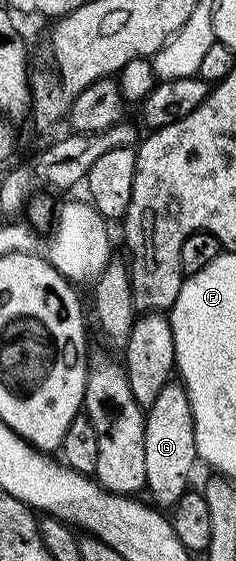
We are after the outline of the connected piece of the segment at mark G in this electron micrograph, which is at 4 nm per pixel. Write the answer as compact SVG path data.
M170 380L160 390L155 404L145 410L145 431L143 432L143 453L147 464L145 490L152 505L157 508L172 508L190 489L189 477L193 465L198 465L197 445L193 413L187 400L185 385L179 380Z

